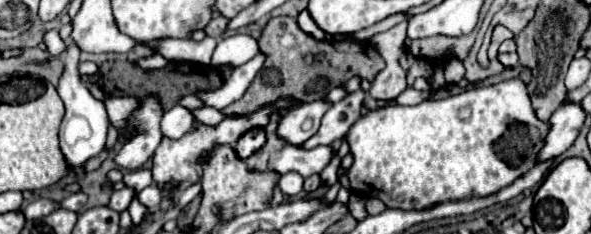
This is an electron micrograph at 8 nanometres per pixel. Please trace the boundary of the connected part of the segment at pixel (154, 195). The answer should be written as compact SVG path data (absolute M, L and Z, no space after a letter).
M149 186L141 191L141 204L148 210L158 211L162 200L162 191L160 188Z

